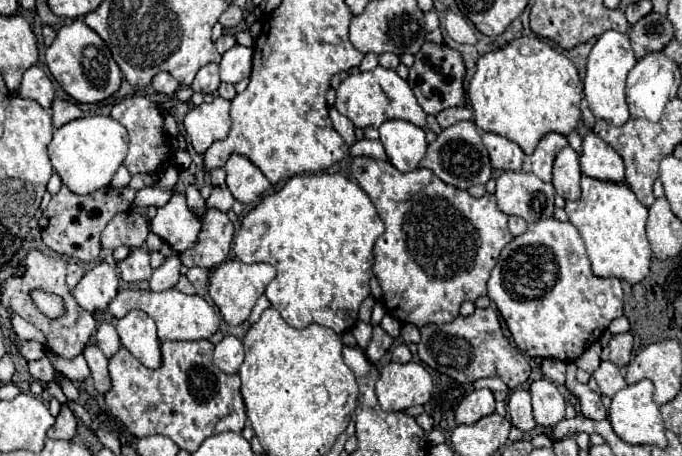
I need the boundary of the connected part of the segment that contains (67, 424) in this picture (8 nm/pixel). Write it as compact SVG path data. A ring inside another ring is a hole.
M62 407L60 415L56 417L56 423L48 431L48 437L50 439L72 439L76 433L76 427L78 423L76 423L74 413L68 407Z

